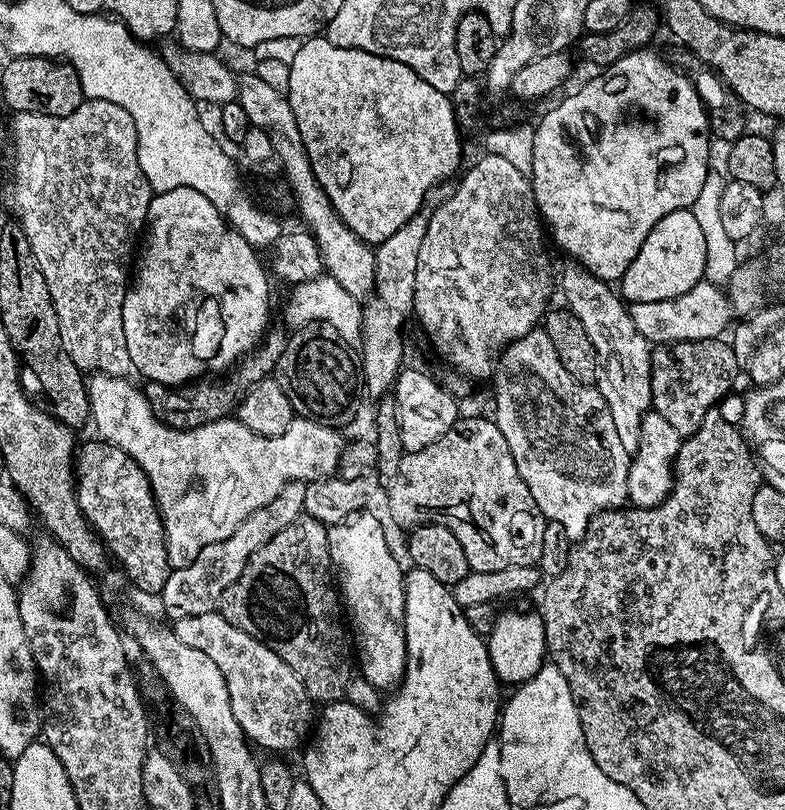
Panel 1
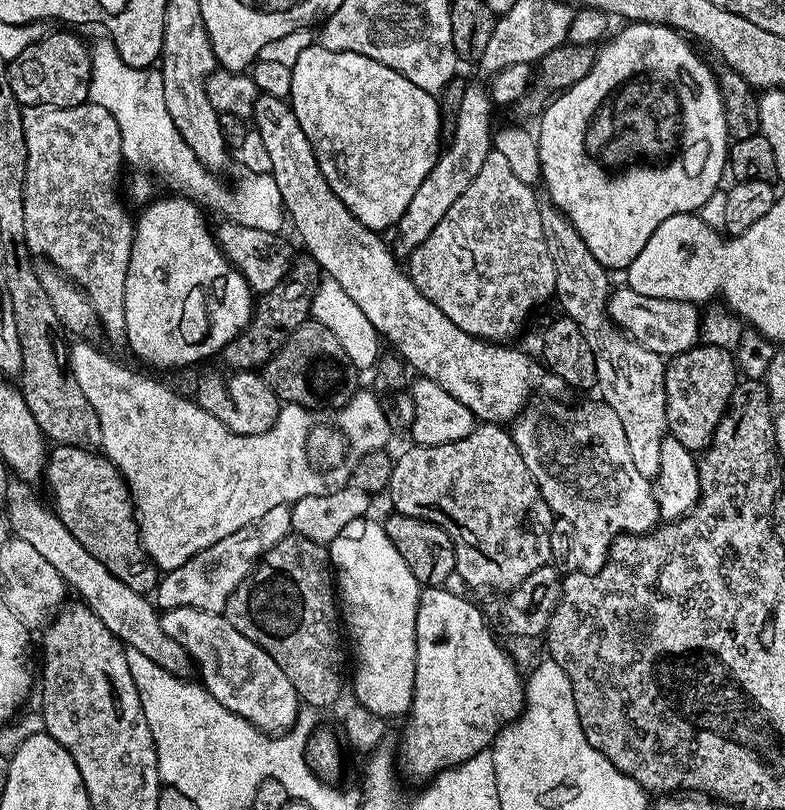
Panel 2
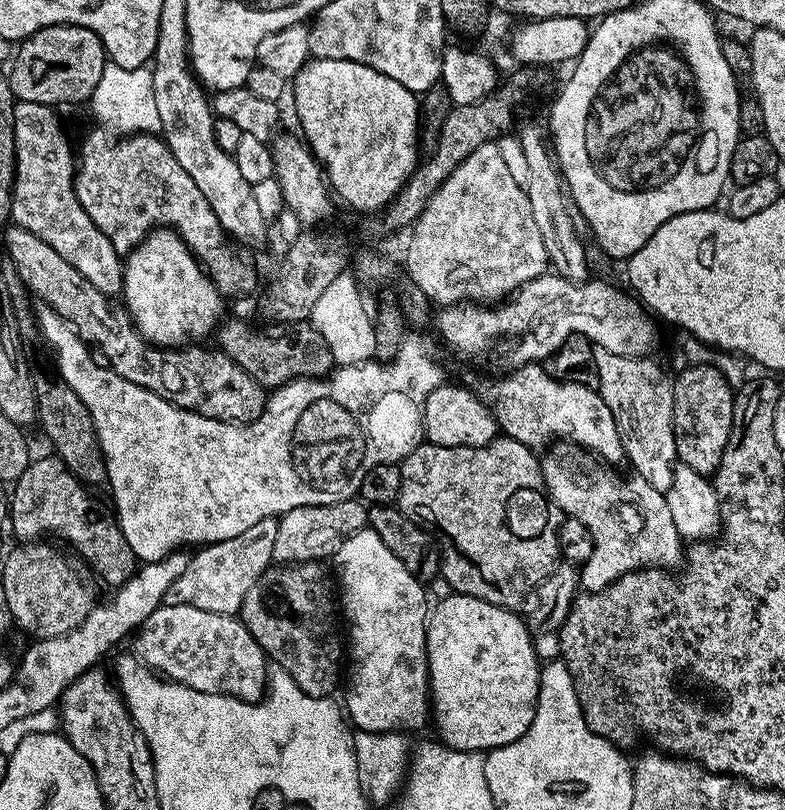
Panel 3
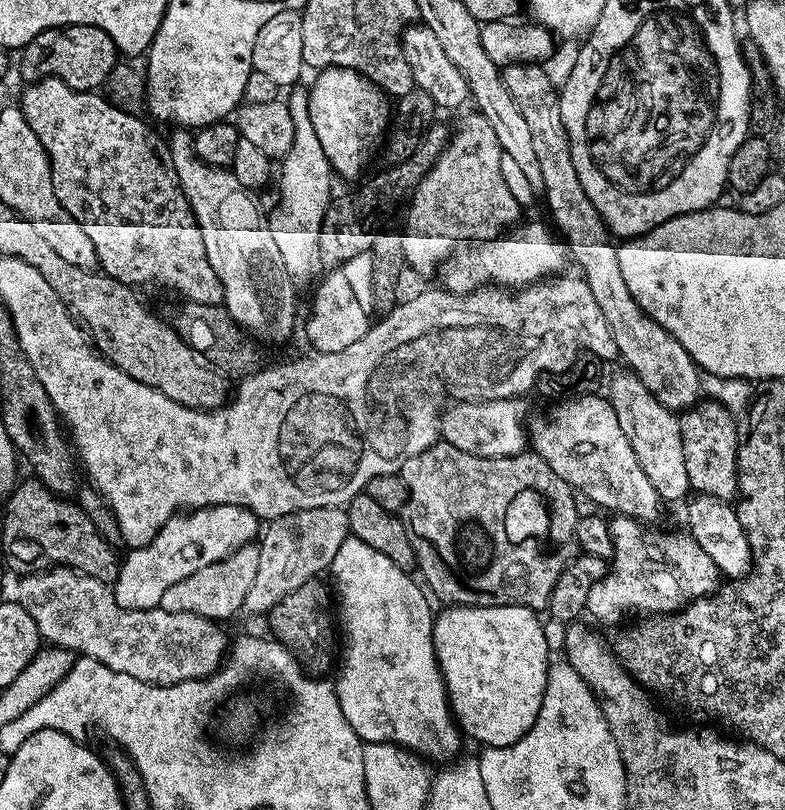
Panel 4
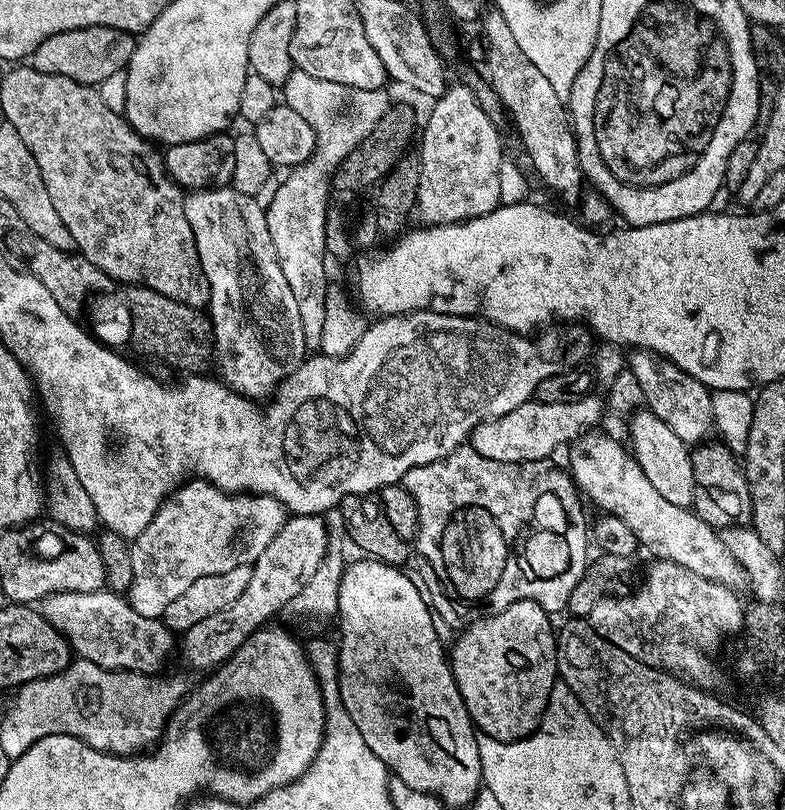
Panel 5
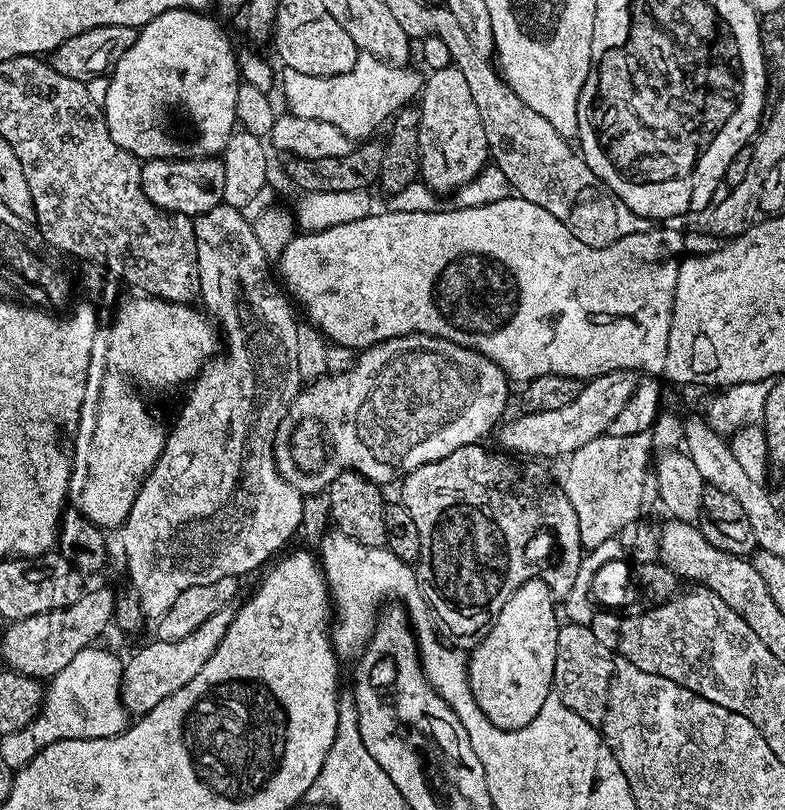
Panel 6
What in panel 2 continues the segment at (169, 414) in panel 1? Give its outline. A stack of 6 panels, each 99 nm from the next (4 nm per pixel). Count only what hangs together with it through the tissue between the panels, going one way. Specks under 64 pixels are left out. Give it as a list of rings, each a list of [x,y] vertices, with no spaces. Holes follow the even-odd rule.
[[[307,254],[297,255],[281,283],[274,286],[274,290],[259,293],[248,325],[224,347],[222,359],[229,364],[227,367],[232,370],[263,369],[268,359],[286,346],[290,334],[294,334],[294,330],[298,330],[298,326],[309,319],[312,299],[321,283],[322,273],[315,258]]]

